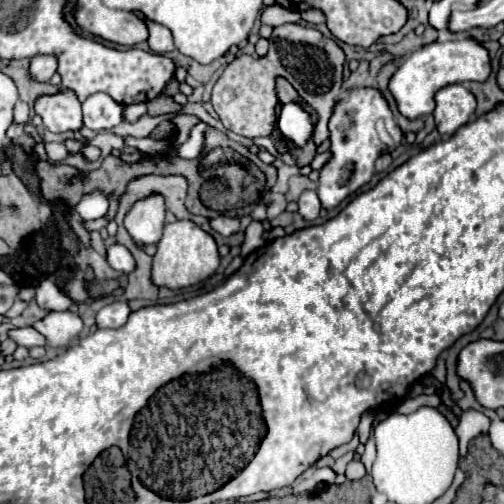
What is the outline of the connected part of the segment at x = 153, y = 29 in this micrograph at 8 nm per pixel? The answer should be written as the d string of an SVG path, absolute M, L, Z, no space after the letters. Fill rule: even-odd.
M136 13L136 15L148 25L148 33L150 33L148 45L150 45L150 49L152 49L154 53L160 53L160 55L170 53L170 51L174 49L174 39L172 39L170 29L166 29L164 25L160 25L160 23L156 23L156 21L146 19L142 13Z

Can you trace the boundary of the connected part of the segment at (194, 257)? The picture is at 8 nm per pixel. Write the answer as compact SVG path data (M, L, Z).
M174 221L164 227L158 251L152 259L152 283L168 289L184 289L208 279L220 265L216 241L192 221Z

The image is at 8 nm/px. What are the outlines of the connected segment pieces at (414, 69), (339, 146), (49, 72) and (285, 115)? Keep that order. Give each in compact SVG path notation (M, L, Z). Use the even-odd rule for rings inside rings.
M464 37L464 39L446 41L446 43L430 43L410 53L404 59L402 67L394 73L390 81L390 91L398 103L400 113L414 119L414 117L428 115L434 111L436 107L434 95L438 89L452 85L452 83L464 83L464 81L484 83L490 77L490 73L492 73L490 53L476 39Z
M352 87L352 89L348 89L346 97L340 97L338 103L334 105L334 111L332 111L332 117L328 123L332 157L320 169L320 181L318 181L318 197L326 209L336 207L348 195L352 195L354 191L358 191L362 185L366 185L372 179L374 163L380 157L380 153L386 149L386 145L380 143L376 129L374 129L374 121L378 117L386 119L392 139L396 143L400 143L402 131L394 121L394 115L392 115L392 109L390 109L386 97L378 89L374 89L374 87Z
M36 55L30 61L32 79L40 81L40 83L46 83L56 73L56 67L58 67L56 65L56 57L52 57L52 55Z
M296 103L282 105L278 115L278 133L296 147L302 147L312 137L312 123L308 113Z

